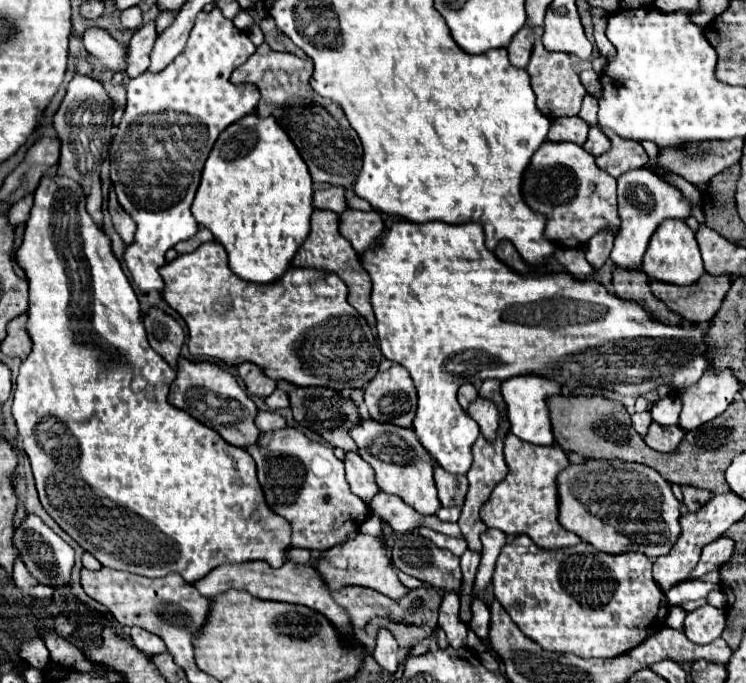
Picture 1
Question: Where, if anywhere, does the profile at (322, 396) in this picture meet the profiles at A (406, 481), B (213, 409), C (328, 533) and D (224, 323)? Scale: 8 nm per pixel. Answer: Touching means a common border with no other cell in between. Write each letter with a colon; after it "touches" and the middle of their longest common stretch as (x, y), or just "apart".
A: touches (352, 437)
B: apart
C: touches (326, 443)
D: touches (309, 386)

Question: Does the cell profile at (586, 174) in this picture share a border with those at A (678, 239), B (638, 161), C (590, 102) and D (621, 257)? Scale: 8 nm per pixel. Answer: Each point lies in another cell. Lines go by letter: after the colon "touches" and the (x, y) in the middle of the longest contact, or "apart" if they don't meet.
A: apart
B: touches (603, 170)
C: apart
D: touches (617, 205)

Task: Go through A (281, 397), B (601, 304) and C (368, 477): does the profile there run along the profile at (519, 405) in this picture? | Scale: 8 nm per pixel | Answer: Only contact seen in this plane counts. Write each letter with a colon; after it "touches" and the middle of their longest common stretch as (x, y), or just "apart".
A: apart
B: touches (536, 375)
C: apart

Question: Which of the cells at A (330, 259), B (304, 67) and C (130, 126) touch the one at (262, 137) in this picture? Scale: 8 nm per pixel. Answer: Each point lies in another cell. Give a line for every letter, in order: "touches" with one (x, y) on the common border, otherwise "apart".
A: touches (305, 238)
B: touches (291, 141)
C: touches (204, 163)

